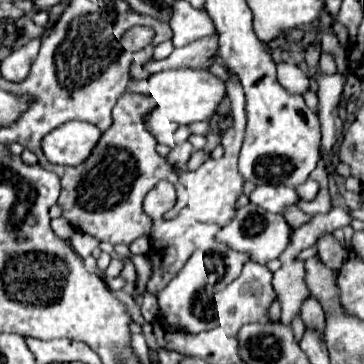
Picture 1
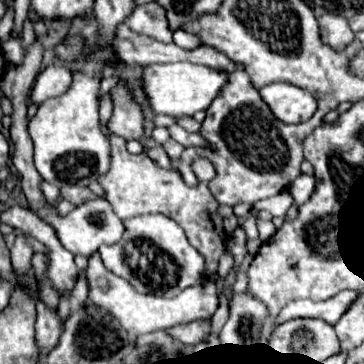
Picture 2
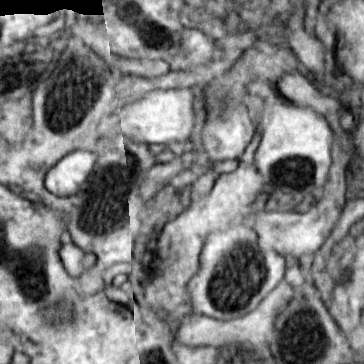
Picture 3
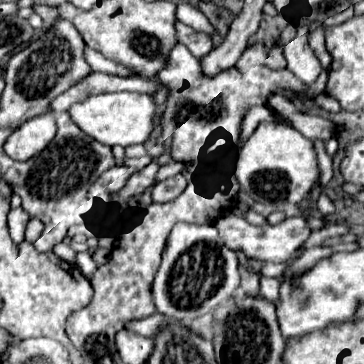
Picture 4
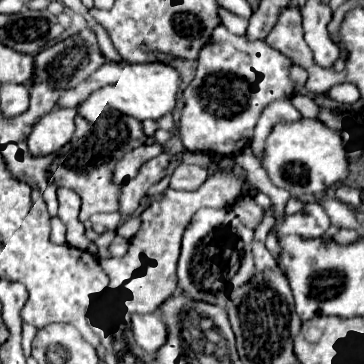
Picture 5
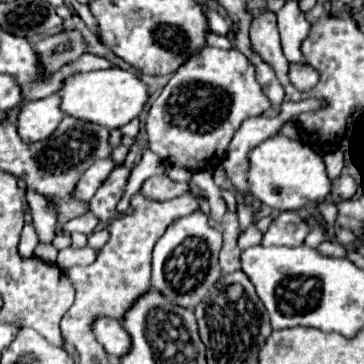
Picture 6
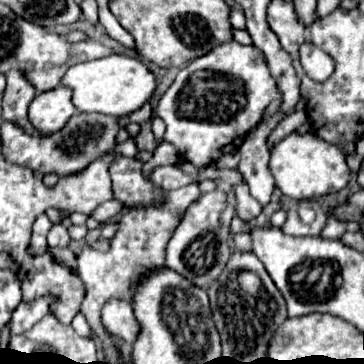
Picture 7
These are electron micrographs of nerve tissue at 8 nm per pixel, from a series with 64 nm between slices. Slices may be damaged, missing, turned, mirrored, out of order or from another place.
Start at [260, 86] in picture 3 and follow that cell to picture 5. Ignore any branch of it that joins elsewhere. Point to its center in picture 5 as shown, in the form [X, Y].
[279, 112]

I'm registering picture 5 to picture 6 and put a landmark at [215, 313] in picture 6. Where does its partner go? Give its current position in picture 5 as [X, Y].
[242, 302]

